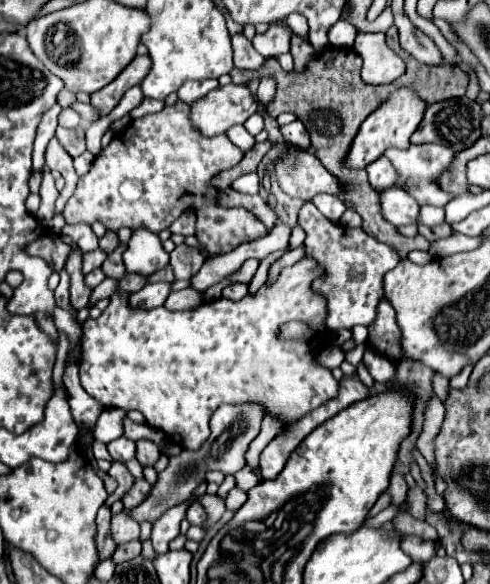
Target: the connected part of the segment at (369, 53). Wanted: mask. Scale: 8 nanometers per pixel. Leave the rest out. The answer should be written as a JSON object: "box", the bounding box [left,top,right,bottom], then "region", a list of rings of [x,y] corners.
{"box":[352,33,406,85],"region":[[[358,33],[352,49],[364,59],[362,79],[370,85],[390,83],[406,69],[404,61],[386,45],[384,33]]]}

